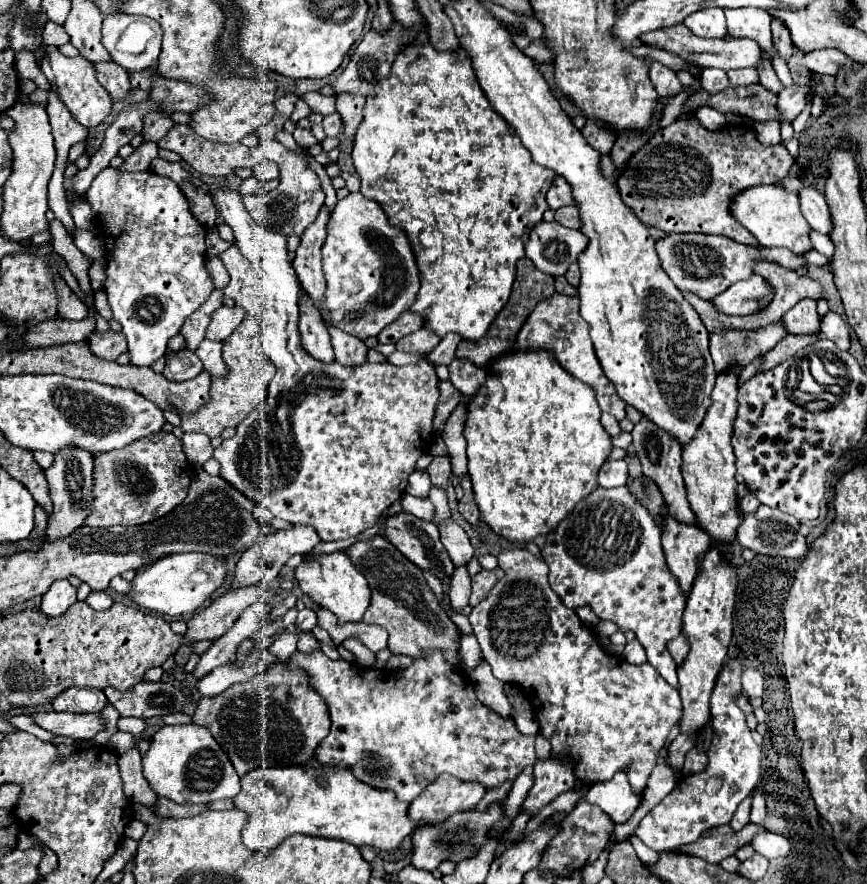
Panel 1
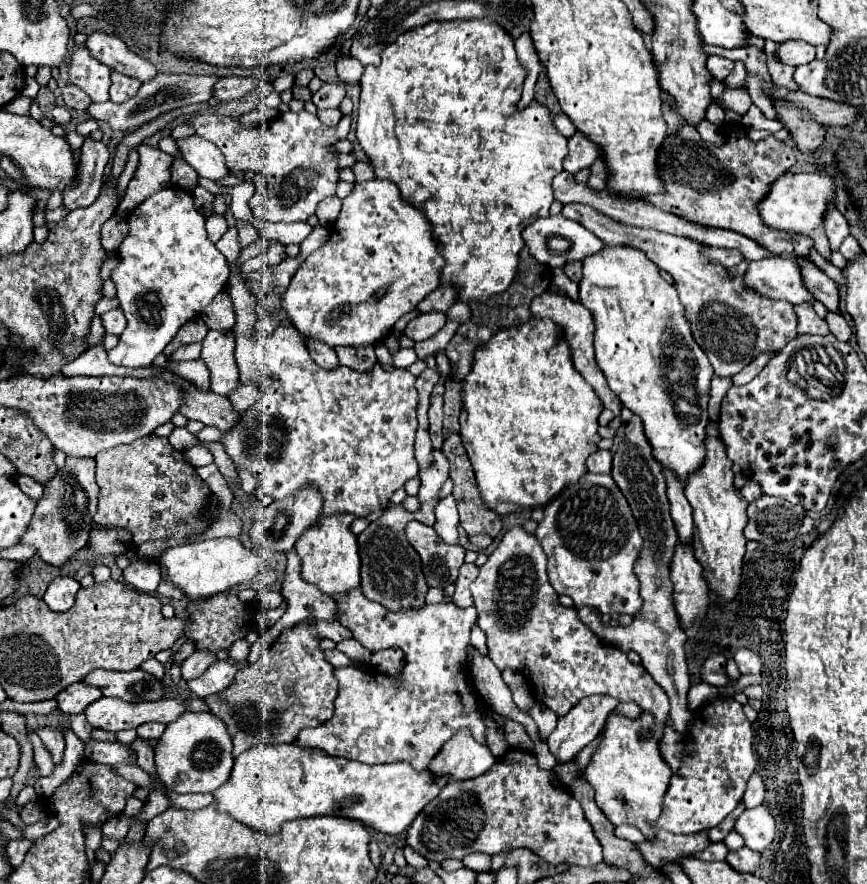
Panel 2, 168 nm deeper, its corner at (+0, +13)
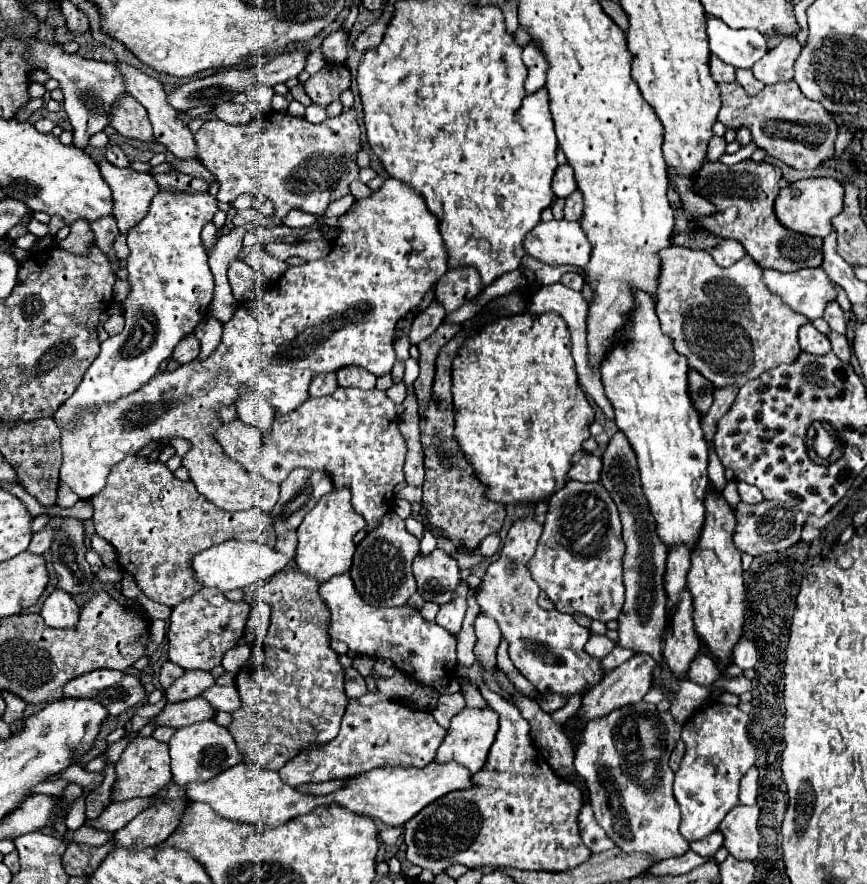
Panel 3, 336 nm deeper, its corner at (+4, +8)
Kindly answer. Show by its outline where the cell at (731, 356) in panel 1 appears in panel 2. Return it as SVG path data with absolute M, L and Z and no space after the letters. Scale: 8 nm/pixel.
M564 204L564 216L580 222L610 246L628 244L644 250L648 258L658 264L660 270L666 270L674 276L676 290L680 294L682 304L686 306L686 316L692 322L694 340L710 358L716 376L734 376L760 352L778 352L792 338L798 336L796 314L790 302L762 298L760 294L744 286L742 276L748 266L746 260L728 270L718 262L710 262L708 258L704 258L700 254L700 244L694 240L670 236L658 230L624 226L620 222L614 222L606 214L594 210L592 206L584 204Z

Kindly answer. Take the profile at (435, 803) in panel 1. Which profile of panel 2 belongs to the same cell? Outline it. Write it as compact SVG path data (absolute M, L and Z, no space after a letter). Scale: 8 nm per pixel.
M460 730L430 760L428 770L434 776L446 776L450 782L460 782L486 774L494 764L496 756L486 746L478 744L468 730Z

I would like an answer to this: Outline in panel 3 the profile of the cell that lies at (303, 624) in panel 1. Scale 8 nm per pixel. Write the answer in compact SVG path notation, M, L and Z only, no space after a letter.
M214 685L210 687L208 691L202 693L206 699L210 699L210 703L214 703L214 707L218 711L226 711L226 713L234 713L238 711L238 707L242 707L242 701L240 701L240 695L236 691L234 685L230 687L220 687L220 685Z

